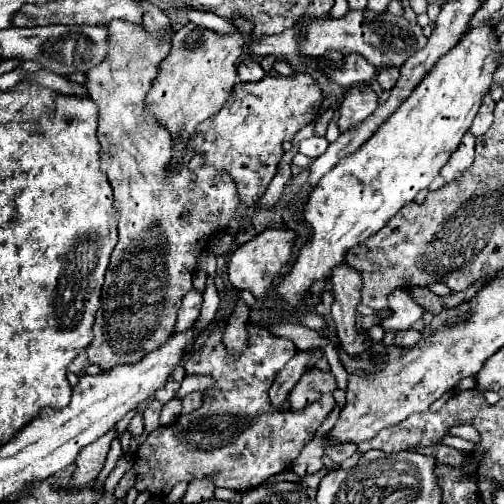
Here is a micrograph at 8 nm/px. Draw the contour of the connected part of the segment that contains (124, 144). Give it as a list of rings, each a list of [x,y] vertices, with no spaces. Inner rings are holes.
[[[113,21],[113,23],[105,25],[105,27],[109,31],[109,55],[99,67],[93,67],[87,73],[87,77],[89,77],[87,89],[89,89],[89,97],[99,107],[99,131],[97,133],[99,133],[99,143],[101,143],[101,171],[107,175],[107,179],[109,179],[113,191],[115,191],[115,207],[121,213],[121,219],[119,219],[119,243],[111,253],[111,263],[109,263],[109,269],[105,273],[105,283],[103,283],[103,293],[101,293],[101,307],[99,307],[99,311],[95,315],[93,343],[87,349],[87,357],[89,357],[89,363],[99,365],[101,369],[111,369],[111,367],[117,367],[121,363],[135,363],[137,359],[143,359],[149,351],[155,351],[157,347],[161,347],[161,343],[165,343],[165,339],[169,339],[169,335],[173,335],[173,323],[177,319],[177,311],[181,307],[181,299],[183,299],[185,293],[189,293],[193,289],[191,277],[193,277],[193,271],[197,269],[197,261],[201,257],[201,251],[207,249],[211,235],[215,235],[215,233],[219,233],[219,231],[229,227],[229,223],[235,219],[235,213],[237,213],[237,207],[241,205],[241,201],[239,201],[239,195],[237,195],[237,187],[235,187],[235,183],[233,183],[233,179],[229,177],[227,171],[219,171],[215,167],[201,167],[197,173],[191,173],[187,169],[187,165],[181,165],[179,169],[171,167],[171,161],[173,161],[173,147],[171,147],[173,145],[173,137],[163,125],[159,125],[155,115],[147,113],[147,103],[145,103],[145,95],[147,95],[149,87],[153,85],[153,79],[157,77],[159,63],[165,59],[165,55],[169,53],[171,45],[169,43],[161,43],[161,39],[157,39],[157,35],[149,35],[147,37],[145,29],[143,27],[135,27],[133,23]]]

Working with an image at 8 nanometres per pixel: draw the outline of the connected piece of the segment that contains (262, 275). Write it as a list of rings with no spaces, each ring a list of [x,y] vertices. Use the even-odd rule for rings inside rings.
[[[265,229],[249,243],[233,251],[229,261],[229,281],[237,291],[251,291],[257,299],[265,299],[273,281],[281,275],[281,269],[291,261],[297,233],[291,229]]]

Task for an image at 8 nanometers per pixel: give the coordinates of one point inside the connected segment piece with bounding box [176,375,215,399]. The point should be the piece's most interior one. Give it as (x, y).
(192, 383)

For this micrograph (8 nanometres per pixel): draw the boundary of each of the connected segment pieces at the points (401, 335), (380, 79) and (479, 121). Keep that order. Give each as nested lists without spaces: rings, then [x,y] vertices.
[[[407,329],[407,331],[399,331],[399,333],[387,333],[383,337],[385,345],[397,345],[397,347],[413,347],[417,343],[417,339],[421,339],[421,333],[415,329]]]
[[[385,67],[377,75],[377,83],[381,85],[383,91],[389,91],[397,83],[397,79],[399,79],[399,69],[397,67]]]
[[[487,95],[485,103],[481,105],[481,111],[477,113],[477,117],[473,119],[473,125],[469,129],[473,135],[481,135],[481,133],[485,133],[491,127],[491,123],[493,123],[493,109],[495,109],[495,101],[493,101],[491,95]]]

